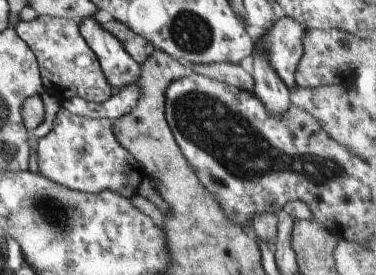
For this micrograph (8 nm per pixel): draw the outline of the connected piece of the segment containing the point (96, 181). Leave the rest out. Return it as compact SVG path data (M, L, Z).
M62 107L56 114L52 129L39 139L37 147L38 171L45 178L74 191L98 193L110 188L132 198L139 190L142 177L148 177L142 173L137 159L117 142L113 121L106 118L74 115Z

